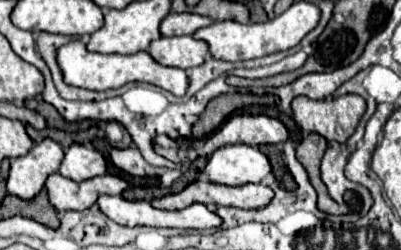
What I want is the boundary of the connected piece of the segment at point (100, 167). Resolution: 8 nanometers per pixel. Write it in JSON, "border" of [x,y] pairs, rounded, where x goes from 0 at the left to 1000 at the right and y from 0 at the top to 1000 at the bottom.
{"border":[[[180,576],[170,592],[145,688],[185,728],[209,728],[214,712],[264,696],[264,640],[234,592],[209,592],[200,576]]]}

